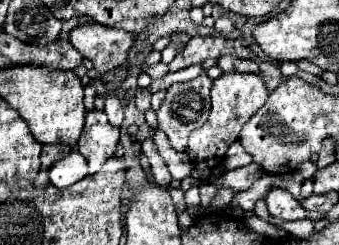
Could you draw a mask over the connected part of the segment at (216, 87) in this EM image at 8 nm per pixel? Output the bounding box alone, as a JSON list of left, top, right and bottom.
[186,73,268,161]

